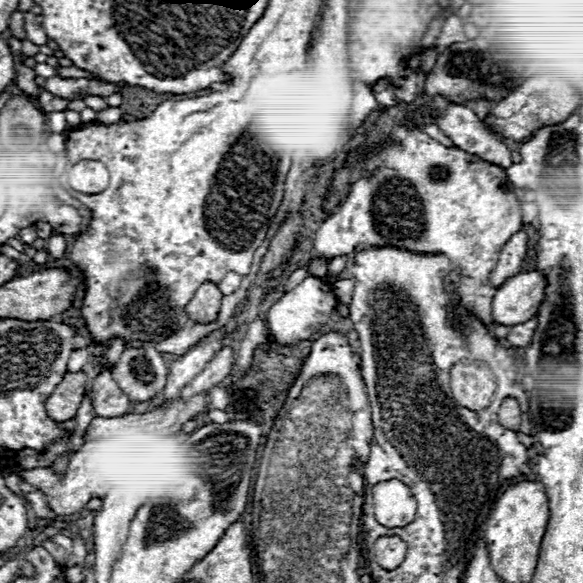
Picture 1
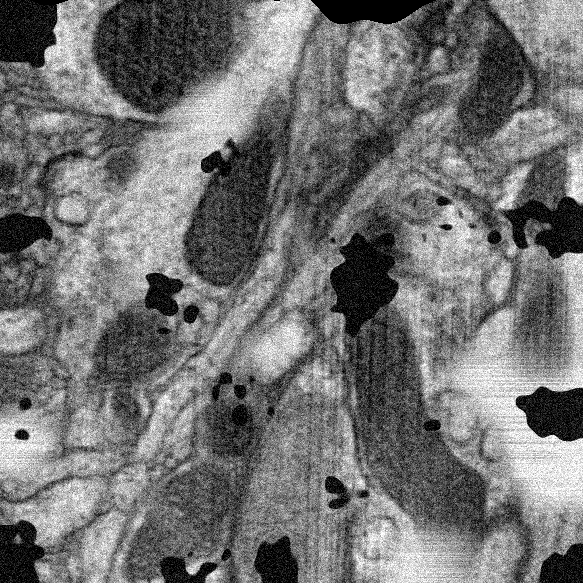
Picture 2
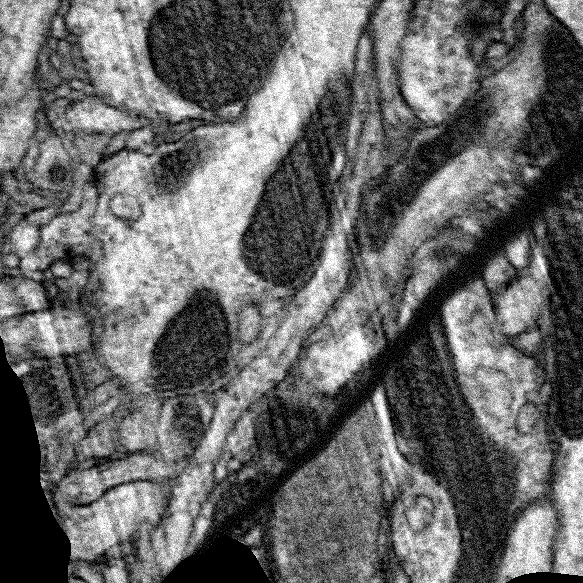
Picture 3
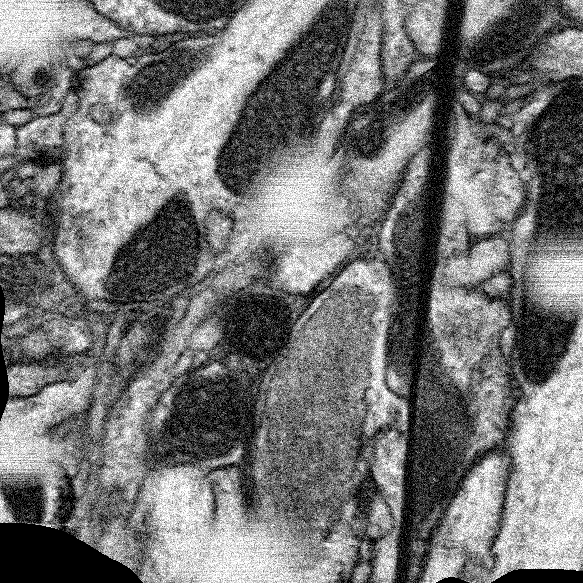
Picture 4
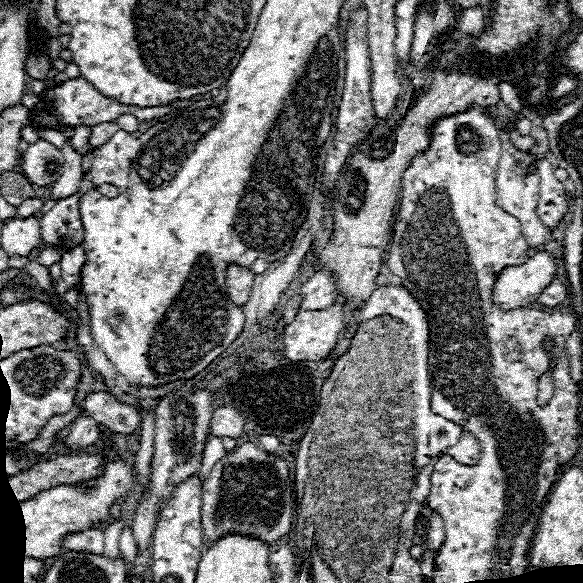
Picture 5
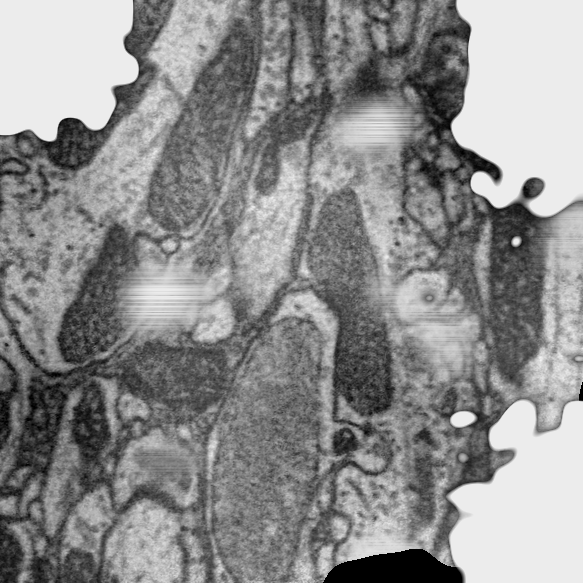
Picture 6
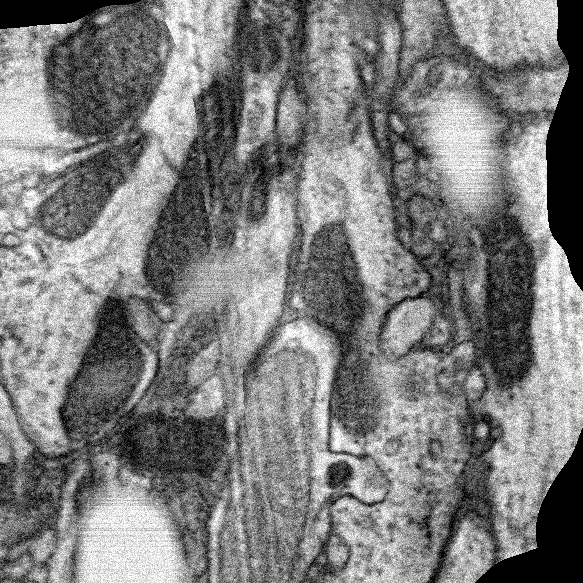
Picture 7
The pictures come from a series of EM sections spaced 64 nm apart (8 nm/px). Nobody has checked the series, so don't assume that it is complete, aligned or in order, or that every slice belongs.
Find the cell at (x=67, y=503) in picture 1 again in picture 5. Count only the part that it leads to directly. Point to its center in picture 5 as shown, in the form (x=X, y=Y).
(x=36, y=528)

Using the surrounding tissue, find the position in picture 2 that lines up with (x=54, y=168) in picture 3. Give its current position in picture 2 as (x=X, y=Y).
(x=2, y=172)

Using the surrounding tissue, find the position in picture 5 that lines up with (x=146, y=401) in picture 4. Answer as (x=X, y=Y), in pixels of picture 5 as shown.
(x=190, y=488)

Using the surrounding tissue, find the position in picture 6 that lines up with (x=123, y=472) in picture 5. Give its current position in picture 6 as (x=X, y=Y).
(x=34, y=449)

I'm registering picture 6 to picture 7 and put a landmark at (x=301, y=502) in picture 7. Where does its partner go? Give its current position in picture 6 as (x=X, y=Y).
(x=304, y=470)

